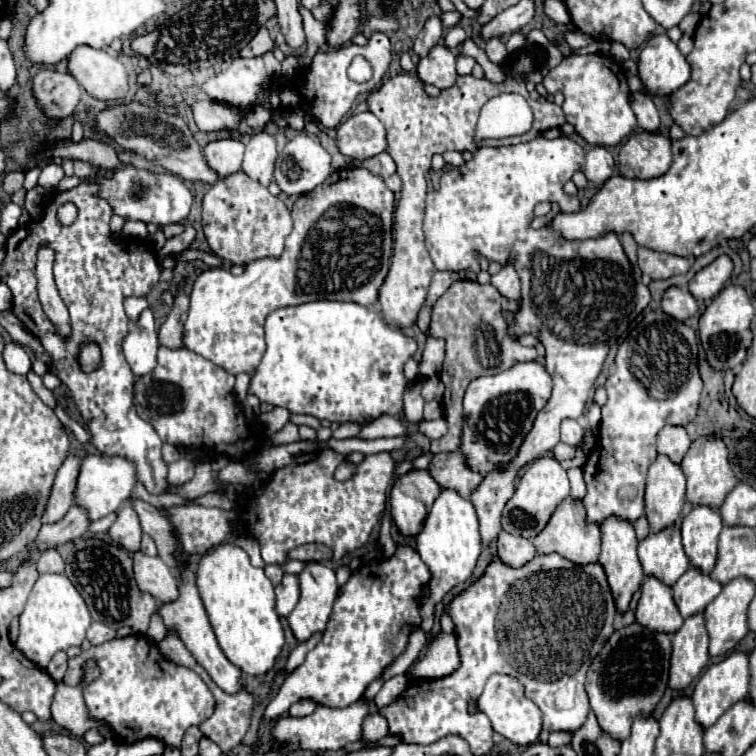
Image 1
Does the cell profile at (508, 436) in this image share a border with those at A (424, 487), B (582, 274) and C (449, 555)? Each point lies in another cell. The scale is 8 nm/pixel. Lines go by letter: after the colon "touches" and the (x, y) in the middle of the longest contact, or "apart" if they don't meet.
A: apart
B: touches (532, 423)
C: apart

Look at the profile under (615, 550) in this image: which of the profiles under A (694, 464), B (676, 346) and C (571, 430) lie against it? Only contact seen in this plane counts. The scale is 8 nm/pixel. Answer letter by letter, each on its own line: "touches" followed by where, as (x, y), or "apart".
A: apart
B: touches (618, 516)
C: apart

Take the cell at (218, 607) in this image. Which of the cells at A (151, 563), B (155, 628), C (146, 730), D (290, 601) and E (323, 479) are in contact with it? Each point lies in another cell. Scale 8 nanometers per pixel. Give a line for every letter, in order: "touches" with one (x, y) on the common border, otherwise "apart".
A: apart
B: apart
C: apart
D: touches (275, 603)
E: touches (214, 548)

